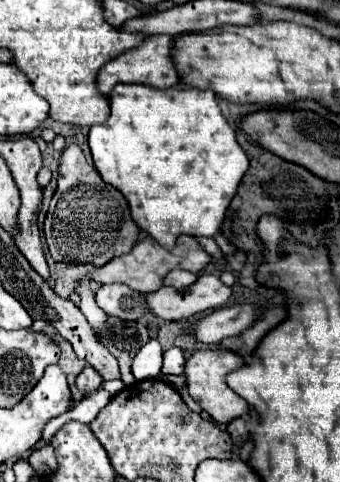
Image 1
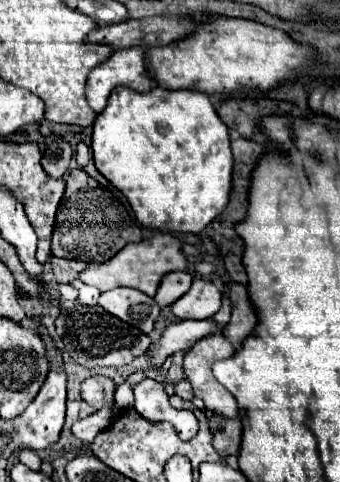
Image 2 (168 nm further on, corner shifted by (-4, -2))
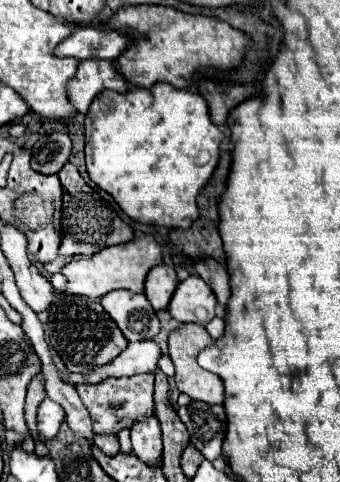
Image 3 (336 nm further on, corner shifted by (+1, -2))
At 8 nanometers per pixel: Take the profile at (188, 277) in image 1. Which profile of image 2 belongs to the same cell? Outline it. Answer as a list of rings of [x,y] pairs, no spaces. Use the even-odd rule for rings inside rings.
[[[168,272],[162,278],[162,284],[158,286],[158,292],[154,296],[156,304],[160,308],[166,308],[170,304],[174,304],[192,284],[192,276],[188,272]]]

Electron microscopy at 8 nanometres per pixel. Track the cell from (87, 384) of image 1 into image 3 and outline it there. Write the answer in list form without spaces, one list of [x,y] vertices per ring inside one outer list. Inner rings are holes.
[[[153,374],[107,378],[99,384],[77,384],[75,388],[91,414],[95,434],[117,434],[121,428],[131,426],[133,420],[141,420],[153,412]]]

